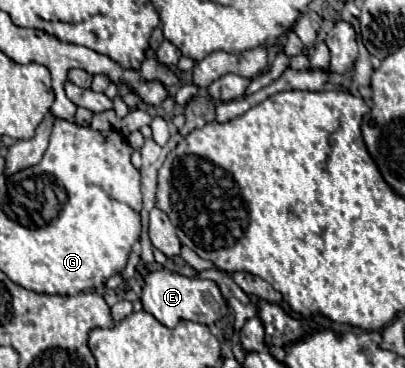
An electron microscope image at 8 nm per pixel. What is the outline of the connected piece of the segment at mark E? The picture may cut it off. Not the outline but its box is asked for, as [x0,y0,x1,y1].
[141,270,227,328]

